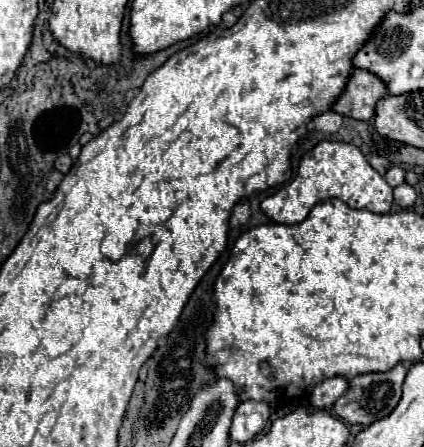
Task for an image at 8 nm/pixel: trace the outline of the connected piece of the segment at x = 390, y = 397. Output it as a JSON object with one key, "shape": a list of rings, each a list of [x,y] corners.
{"shape":[[[397,363],[391,371],[385,371],[385,373],[363,373],[363,375],[357,375],[349,383],[349,391],[339,401],[335,401],[333,413],[339,419],[343,419],[345,423],[361,423],[365,427],[371,425],[377,419],[387,417],[395,409],[399,399],[401,399],[401,387],[403,387],[405,375],[407,375],[407,369],[401,363]]]}

